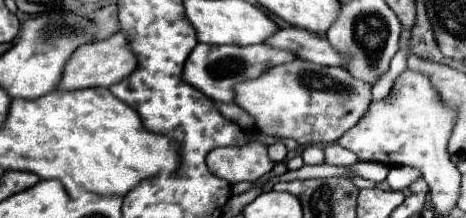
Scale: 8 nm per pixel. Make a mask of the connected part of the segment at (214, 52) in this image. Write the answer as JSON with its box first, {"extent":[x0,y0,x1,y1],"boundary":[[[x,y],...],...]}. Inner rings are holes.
{"extent":[183,44,295,102],"boundary":[[[197,44],[193,52],[189,54],[185,68],[183,68],[183,82],[191,84],[193,88],[201,90],[205,96],[217,102],[233,102],[233,84],[239,84],[243,80],[257,78],[265,68],[271,68],[273,64],[285,64],[289,60],[295,60],[295,56],[287,50],[275,50],[267,44],[255,44],[255,46],[209,46],[209,44]]]}

